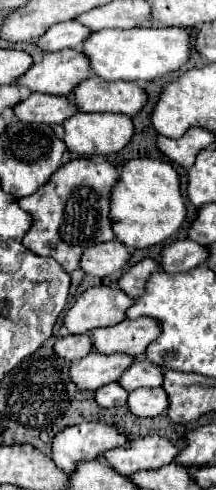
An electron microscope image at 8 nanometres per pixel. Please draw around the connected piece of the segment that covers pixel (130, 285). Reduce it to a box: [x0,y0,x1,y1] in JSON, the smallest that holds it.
[119,258,159,298]

